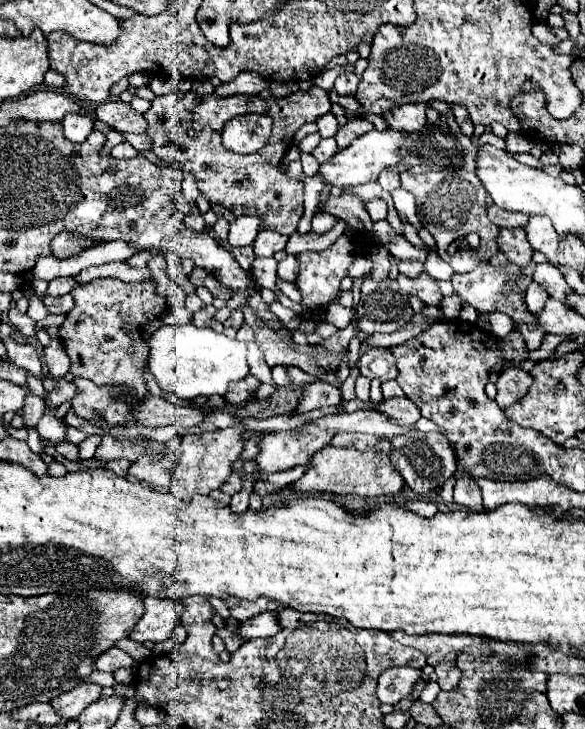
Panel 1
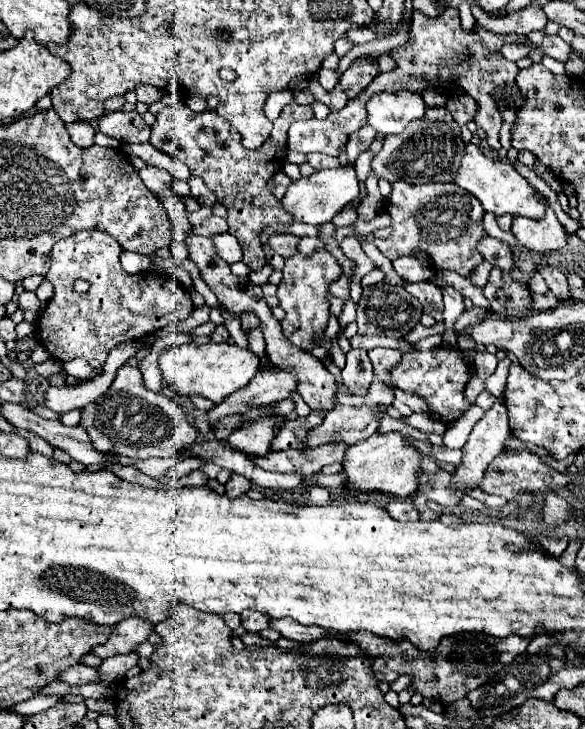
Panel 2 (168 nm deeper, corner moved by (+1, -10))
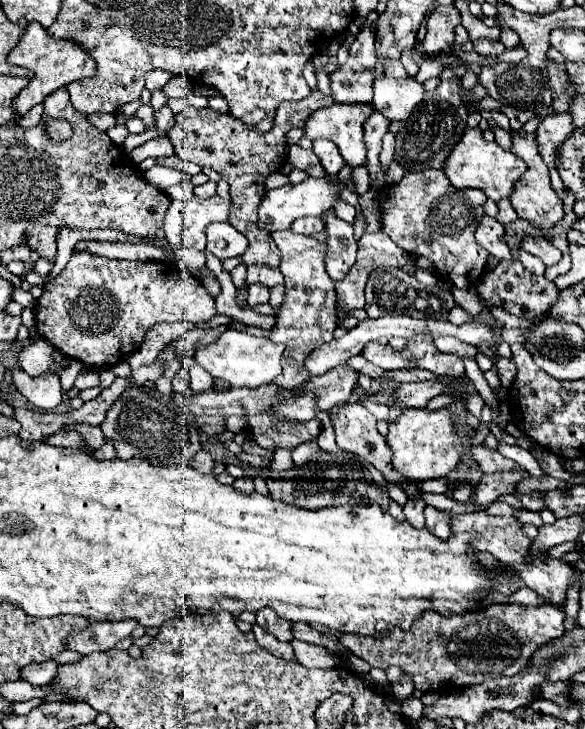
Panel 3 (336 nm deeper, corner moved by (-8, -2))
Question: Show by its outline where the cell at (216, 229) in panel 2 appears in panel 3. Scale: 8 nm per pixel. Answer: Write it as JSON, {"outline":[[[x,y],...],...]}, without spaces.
{"outline":[[[193,196],[185,202],[185,222],[183,222],[183,244],[187,248],[205,250],[207,236],[205,228],[211,222],[227,222],[229,218],[229,200],[213,196],[209,200]]]}

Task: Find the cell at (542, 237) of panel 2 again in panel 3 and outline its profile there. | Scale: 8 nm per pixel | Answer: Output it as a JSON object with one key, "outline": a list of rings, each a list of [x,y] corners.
{"outline":[[[511,132],[513,136],[513,154],[517,154],[519,158],[523,158],[527,162],[527,172],[523,174],[523,184],[519,188],[515,188],[515,192],[511,194],[511,204],[515,208],[515,212],[519,214],[519,218],[527,220],[531,226],[535,228],[553,228],[557,222],[561,222],[563,218],[563,202],[561,198],[557,196],[555,188],[551,186],[551,178],[549,178],[549,168],[547,164],[543,162],[539,150],[537,150],[537,142],[535,142],[535,136],[533,134],[515,134]]]}

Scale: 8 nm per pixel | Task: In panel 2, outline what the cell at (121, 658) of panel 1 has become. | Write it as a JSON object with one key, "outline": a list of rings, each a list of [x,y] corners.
{"outline":[[[74,664],[66,668],[66,672],[58,674],[60,682],[66,684],[88,684],[88,682],[98,682],[98,670],[84,666],[84,664]]]}

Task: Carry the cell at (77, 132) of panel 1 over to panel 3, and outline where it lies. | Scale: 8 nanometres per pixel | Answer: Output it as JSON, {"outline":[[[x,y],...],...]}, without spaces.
{"outline":[[[95,114],[95,116],[87,116],[87,120],[89,120],[99,132],[107,132],[109,128],[115,126],[115,116],[113,116],[113,114]]]}

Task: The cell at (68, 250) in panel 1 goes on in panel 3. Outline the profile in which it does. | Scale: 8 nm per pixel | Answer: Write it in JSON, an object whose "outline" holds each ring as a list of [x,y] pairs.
{"outline":[[[73,250],[71,260],[57,278],[45,284],[43,296],[35,306],[35,330],[41,338],[57,346],[65,356],[77,358],[89,368],[103,368],[117,364],[133,354],[145,330],[157,322],[207,322],[217,314],[215,300],[205,286],[175,262],[131,262],[91,254],[87,250]]]}

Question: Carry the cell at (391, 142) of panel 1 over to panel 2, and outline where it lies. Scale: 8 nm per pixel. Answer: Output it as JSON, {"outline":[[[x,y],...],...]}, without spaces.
{"outline":[[[346,166],[346,168],[332,168],[332,170],[318,170],[308,178],[300,178],[296,182],[292,182],[288,186],[288,192],[284,194],[284,198],[280,200],[280,204],[284,206],[284,210],[292,216],[294,222],[302,222],[302,224],[312,224],[312,226],[320,226],[330,222],[348,202],[352,202],[356,196],[360,194],[358,188],[358,178],[354,172],[354,166]]]}

